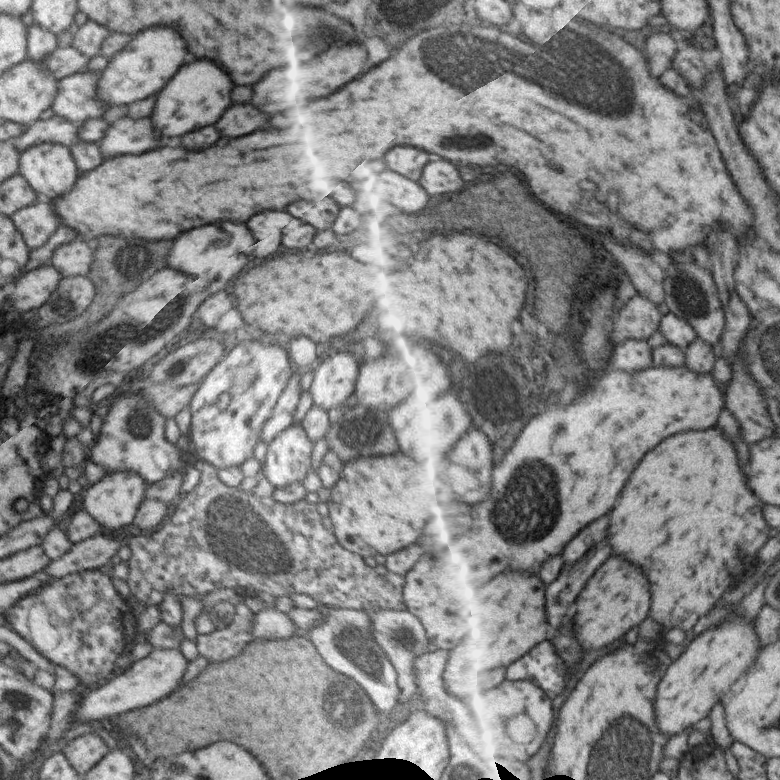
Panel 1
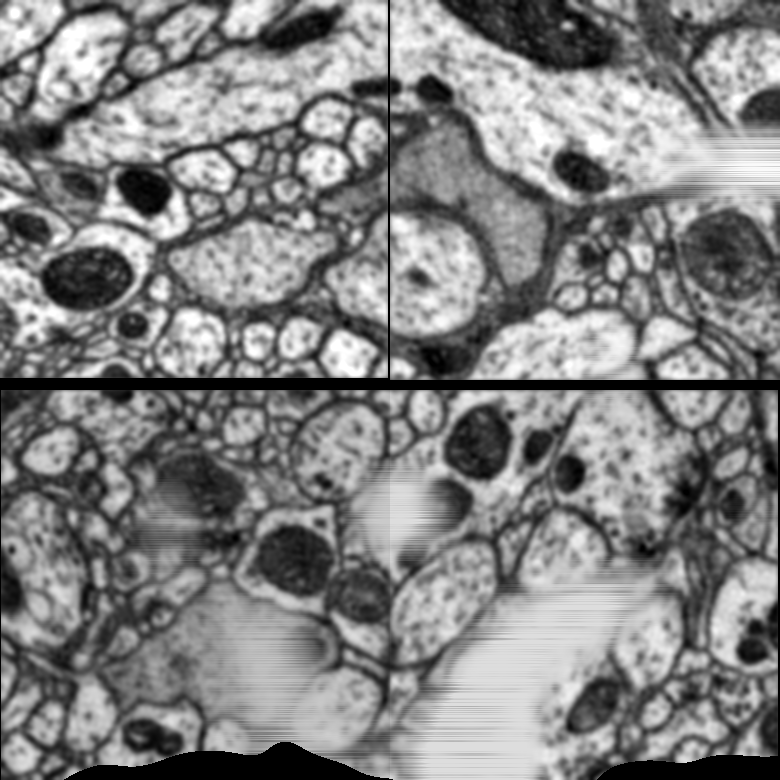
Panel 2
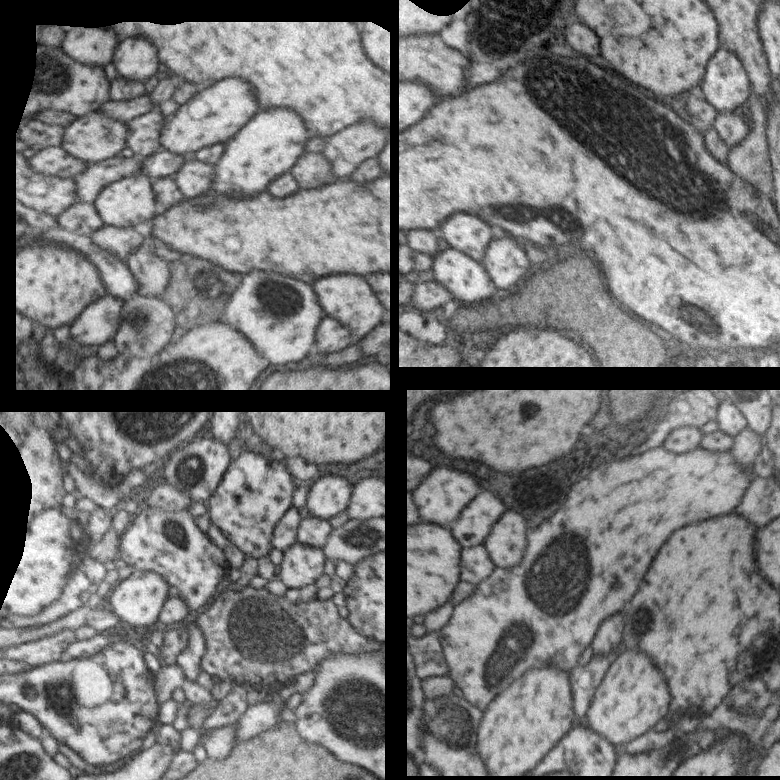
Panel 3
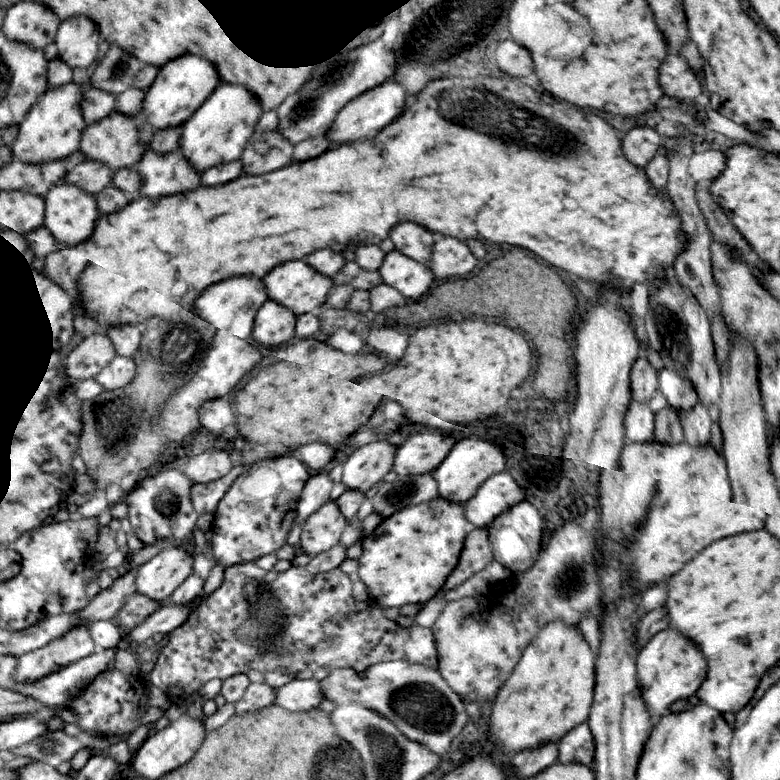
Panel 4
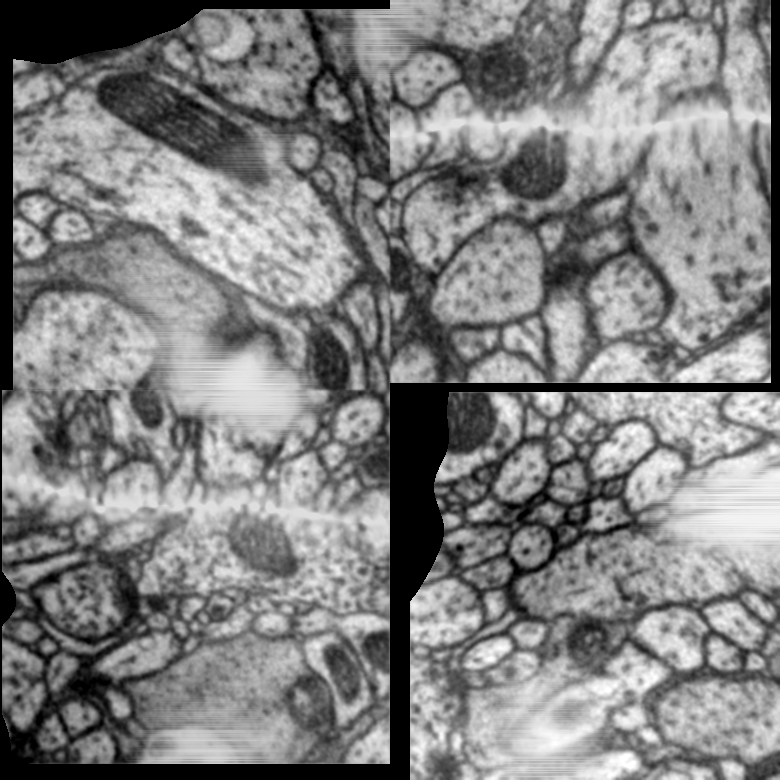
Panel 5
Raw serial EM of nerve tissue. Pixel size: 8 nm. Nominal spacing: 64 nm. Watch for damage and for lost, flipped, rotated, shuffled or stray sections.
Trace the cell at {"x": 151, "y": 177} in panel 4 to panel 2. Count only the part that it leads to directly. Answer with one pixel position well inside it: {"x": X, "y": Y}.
{"x": 16, "y": 88}

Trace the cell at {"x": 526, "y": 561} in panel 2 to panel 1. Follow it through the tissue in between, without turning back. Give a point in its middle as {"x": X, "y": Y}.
{"x": 614, "y": 599}

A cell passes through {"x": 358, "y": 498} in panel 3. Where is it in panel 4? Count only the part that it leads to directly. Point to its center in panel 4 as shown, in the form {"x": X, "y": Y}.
{"x": 421, "y": 454}

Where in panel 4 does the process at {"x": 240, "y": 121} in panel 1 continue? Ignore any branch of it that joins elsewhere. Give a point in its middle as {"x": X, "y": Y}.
{"x": 266, "y": 152}

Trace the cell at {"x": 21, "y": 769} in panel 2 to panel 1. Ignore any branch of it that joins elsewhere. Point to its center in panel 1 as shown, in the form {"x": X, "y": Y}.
{"x": 56, "y": 776}

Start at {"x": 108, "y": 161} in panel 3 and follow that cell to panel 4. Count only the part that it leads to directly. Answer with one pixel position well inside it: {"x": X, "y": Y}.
{"x": 94, "y": 177}

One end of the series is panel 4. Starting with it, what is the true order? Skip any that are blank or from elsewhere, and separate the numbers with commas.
4, 5, 1, 3, 2

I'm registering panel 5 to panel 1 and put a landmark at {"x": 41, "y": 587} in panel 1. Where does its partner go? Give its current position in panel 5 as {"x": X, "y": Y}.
{"x": 60, "y": 566}

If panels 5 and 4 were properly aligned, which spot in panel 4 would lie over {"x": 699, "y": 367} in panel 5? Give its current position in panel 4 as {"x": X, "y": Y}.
{"x": 752, "y": 730}

